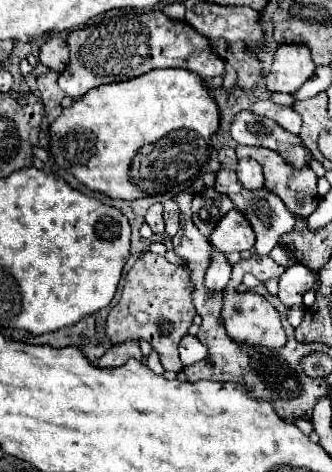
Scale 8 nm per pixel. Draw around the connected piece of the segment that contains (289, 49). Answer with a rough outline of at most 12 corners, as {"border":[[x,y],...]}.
{"border":[[282,44],[266,76],[270,94],[294,94],[314,74],[308,48]]}

